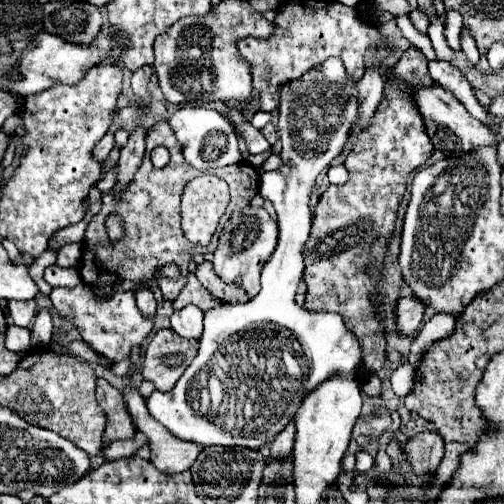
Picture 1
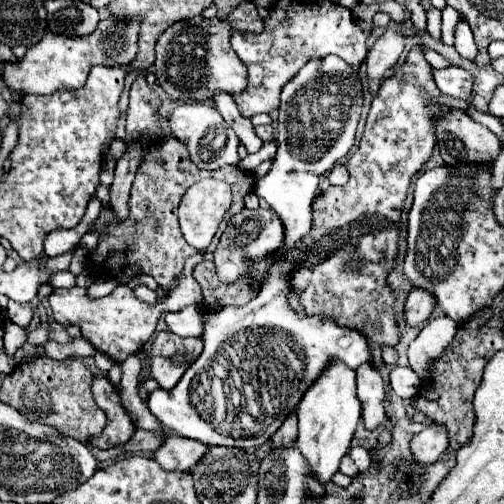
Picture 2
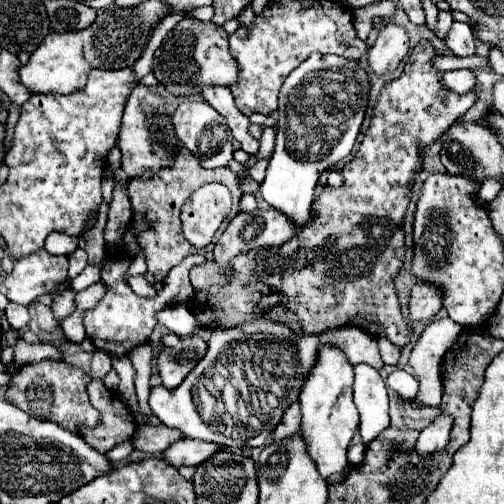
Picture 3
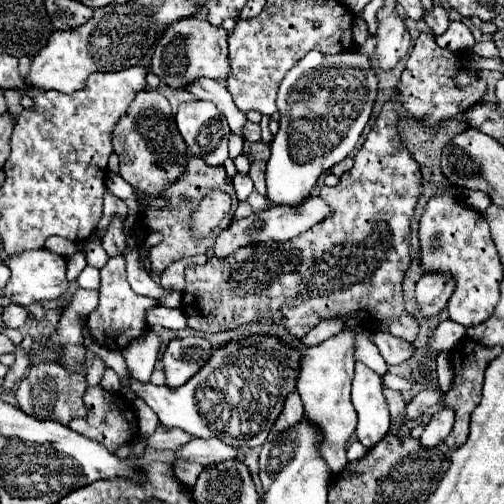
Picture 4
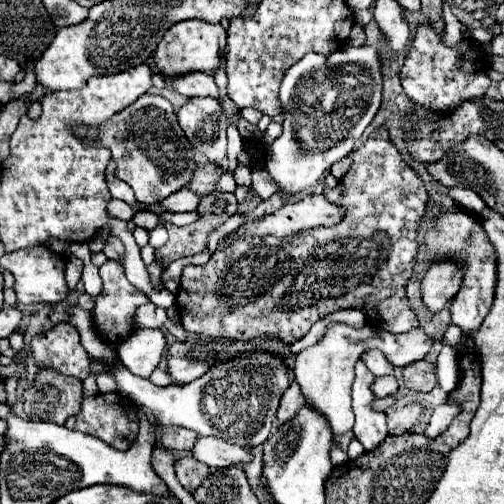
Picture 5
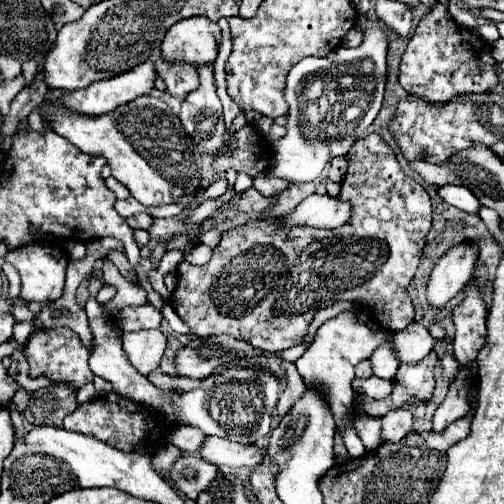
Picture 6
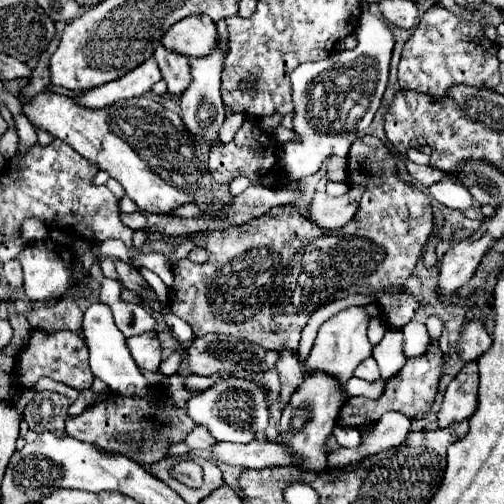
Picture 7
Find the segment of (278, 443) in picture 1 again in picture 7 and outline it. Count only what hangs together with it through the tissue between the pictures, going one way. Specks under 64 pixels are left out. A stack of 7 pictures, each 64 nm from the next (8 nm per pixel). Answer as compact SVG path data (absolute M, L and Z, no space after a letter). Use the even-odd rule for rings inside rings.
M280 348L278 352L280 352L280 358L276 362L276 372L280 378L280 402L282 402L282 406L286 406L290 396L294 394L296 386L302 382L304 374L300 370L300 362L298 362L298 356L294 350Z

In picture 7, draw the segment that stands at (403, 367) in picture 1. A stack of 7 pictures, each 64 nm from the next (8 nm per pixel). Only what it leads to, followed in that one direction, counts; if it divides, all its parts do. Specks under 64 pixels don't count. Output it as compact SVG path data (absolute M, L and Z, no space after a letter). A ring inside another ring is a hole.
M312 372L312 376L304 376L300 388L296 388L288 406L284 406L282 422L290 422L290 430L282 432L276 440L288 444L294 452L300 452L300 456L304 458L304 464L300 468L310 472L320 472L326 468L326 452L328 452L326 440L332 434L342 404L352 396L380 398L382 392L384 392L384 380L366 382L360 378L350 378L344 384L336 384L336 380L332 380L332 376L328 376L326 372Z

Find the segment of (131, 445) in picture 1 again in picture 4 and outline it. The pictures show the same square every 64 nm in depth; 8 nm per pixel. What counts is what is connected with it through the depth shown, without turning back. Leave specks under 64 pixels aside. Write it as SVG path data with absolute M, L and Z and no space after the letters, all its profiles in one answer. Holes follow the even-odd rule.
M158 426L156 432L148 440L148 448L158 448L158 450L176 450L184 446L192 436L180 428L164 428Z

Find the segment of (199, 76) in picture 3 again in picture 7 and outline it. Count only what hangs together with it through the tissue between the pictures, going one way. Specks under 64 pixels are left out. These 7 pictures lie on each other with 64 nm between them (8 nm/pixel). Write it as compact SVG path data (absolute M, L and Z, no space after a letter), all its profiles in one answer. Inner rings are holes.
M186 16L178 20L166 34L164 46L184 56L206 56L216 44L216 24L208 16Z

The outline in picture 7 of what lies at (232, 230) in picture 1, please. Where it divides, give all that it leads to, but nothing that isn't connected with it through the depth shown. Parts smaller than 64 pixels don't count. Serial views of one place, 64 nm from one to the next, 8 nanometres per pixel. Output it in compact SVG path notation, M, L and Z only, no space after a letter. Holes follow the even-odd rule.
M356 185L350 188L344 196L340 196L340 198L328 196L326 192L316 194L308 218L314 224L318 224L322 228L328 228L328 230L340 228L346 222L350 222L352 216L356 214L356 208L360 204L360 196L365 190L365 186Z

